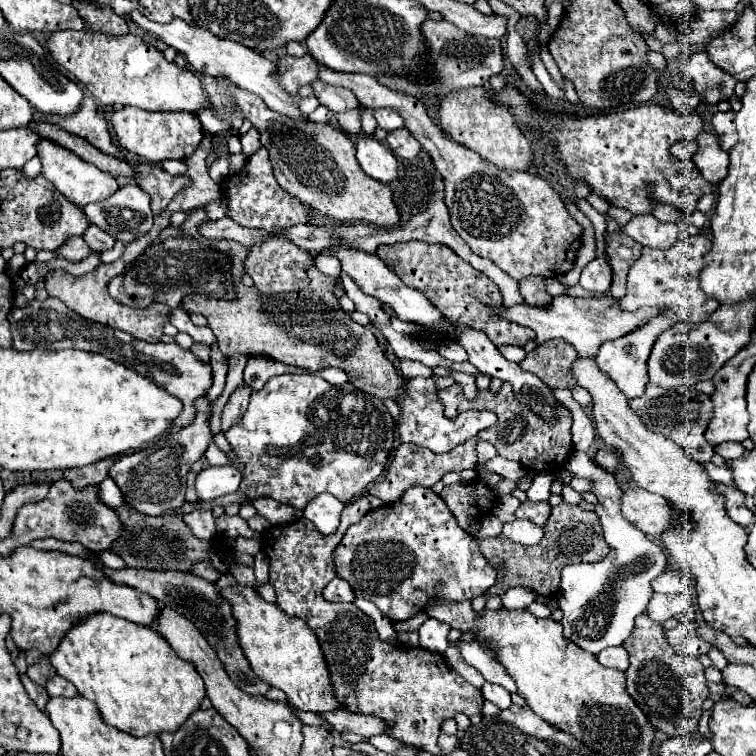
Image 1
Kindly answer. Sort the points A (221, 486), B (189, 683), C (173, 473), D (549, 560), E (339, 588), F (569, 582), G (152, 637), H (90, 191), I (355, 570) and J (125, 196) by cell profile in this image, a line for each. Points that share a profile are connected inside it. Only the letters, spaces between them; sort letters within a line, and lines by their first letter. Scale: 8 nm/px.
A
B G
C
D
E
F
H
I
J

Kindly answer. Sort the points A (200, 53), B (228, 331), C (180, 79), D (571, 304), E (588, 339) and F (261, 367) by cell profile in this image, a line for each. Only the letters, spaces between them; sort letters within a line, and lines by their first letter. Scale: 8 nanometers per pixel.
A
B
C
D E
F

